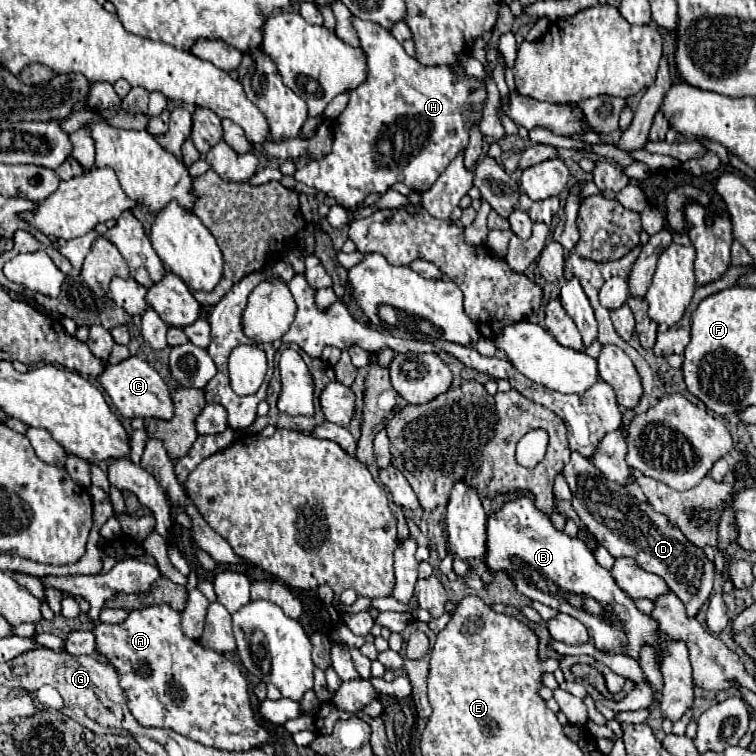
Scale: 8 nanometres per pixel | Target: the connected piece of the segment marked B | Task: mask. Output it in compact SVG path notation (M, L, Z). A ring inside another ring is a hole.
M528 493L506 501L498 511L494 511L486 521L486 535L484 563L488 571L492 575L504 571L514 581L518 593L580 619L586 625L596 649L604 653L626 651L634 659L638 659L644 643L652 643L658 649L660 637L656 621L640 613L634 601L618 589L610 571L596 563L590 549L580 539L558 531L550 515L540 511L534 497ZM588 599L600 603L600 615L586 609Z

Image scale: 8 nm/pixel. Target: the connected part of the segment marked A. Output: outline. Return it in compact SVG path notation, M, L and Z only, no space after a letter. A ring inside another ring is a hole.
M152 605L136 609L120 625L98 623L94 627L96 649L112 663L120 675L120 685L126 693L128 707L136 721L144 727L166 727L208 747L226 751L250 749L268 741L268 731L258 725L250 707L248 681L234 661L228 661L222 653L204 649L194 639L188 639L180 627L180 613L170 605Z

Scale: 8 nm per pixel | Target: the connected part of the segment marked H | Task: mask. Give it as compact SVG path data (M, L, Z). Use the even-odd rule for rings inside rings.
M354 17L354 27L368 57L368 79L350 93L346 109L334 121L334 143L330 155L320 161L308 161L306 167L294 173L296 181L334 197L346 209L354 203L362 203L370 193L386 193L396 181L402 181L418 193L428 191L458 151L468 145L468 129L472 119L480 121L480 111L486 99L486 89L480 81L468 75L456 77L454 69L444 65L428 67L418 63L414 57L406 55L402 45L382 25ZM472 87L476 89L474 93L470 93Z

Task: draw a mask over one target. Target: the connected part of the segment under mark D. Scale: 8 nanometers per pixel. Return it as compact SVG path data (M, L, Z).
M580 453L570 455L562 475L570 485L576 513L596 541L604 545L612 557L634 557L644 571L662 577L670 591L684 603L686 615L696 617L698 609L708 601L714 581L714 563L706 559L704 551L690 545L678 529L668 525L662 513L632 497L624 485L602 477L602 473Z

